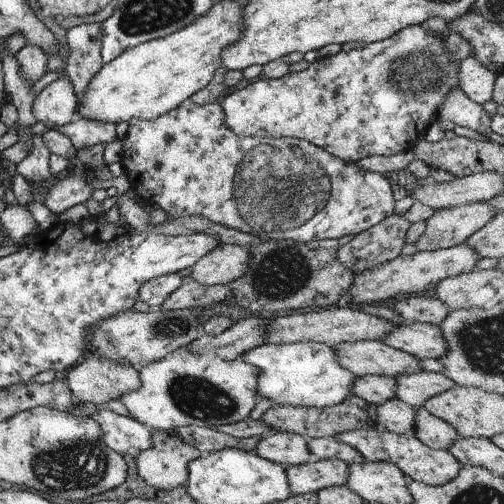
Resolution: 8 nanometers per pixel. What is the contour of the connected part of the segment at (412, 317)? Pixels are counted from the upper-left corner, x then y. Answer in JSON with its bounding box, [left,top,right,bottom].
[389,296,451,326]

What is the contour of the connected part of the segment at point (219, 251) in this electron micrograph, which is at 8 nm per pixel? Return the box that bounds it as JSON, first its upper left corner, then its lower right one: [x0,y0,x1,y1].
[190,243,248,286]

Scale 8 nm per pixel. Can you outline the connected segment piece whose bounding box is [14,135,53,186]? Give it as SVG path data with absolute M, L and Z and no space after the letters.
M33 136L33 148L30 155L22 163L21 167L16 167L14 171L22 175L31 185L42 186L48 178L53 176L50 172L49 158L51 153L46 148L42 136Z

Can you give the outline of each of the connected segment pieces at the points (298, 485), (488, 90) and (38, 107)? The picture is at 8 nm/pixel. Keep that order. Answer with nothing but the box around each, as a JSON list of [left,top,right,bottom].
[[286,459,349,495],[458,57,497,105],[34,76,78,128]]

